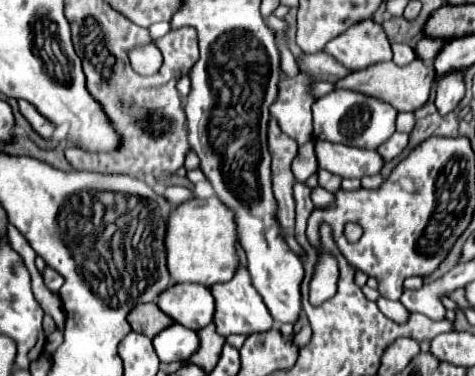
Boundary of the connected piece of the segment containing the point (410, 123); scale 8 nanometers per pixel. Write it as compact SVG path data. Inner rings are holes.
M398 113L398 121L396 121L396 127L400 133L410 133L416 125L416 119L414 119L414 113Z

